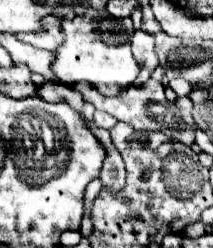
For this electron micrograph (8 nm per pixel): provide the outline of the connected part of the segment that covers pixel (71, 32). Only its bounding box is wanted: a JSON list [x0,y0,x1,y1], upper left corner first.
[53,18,141,94]

